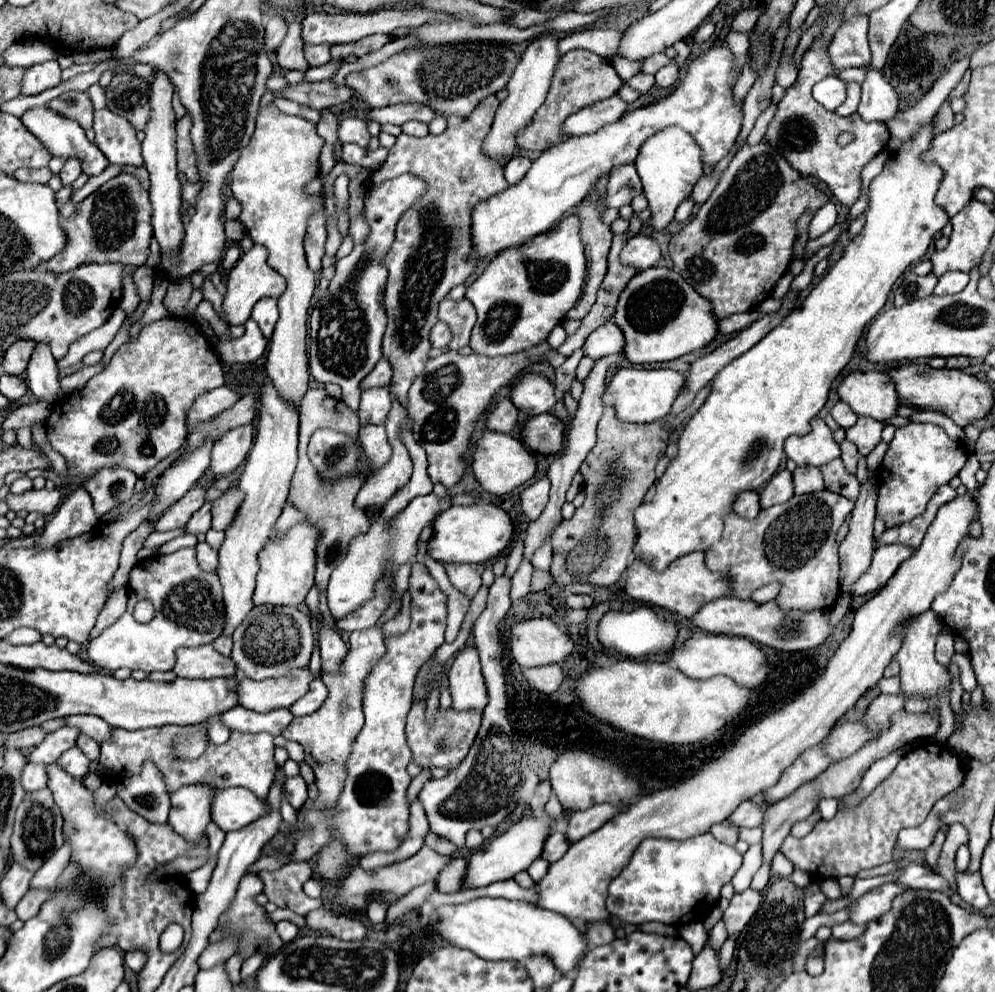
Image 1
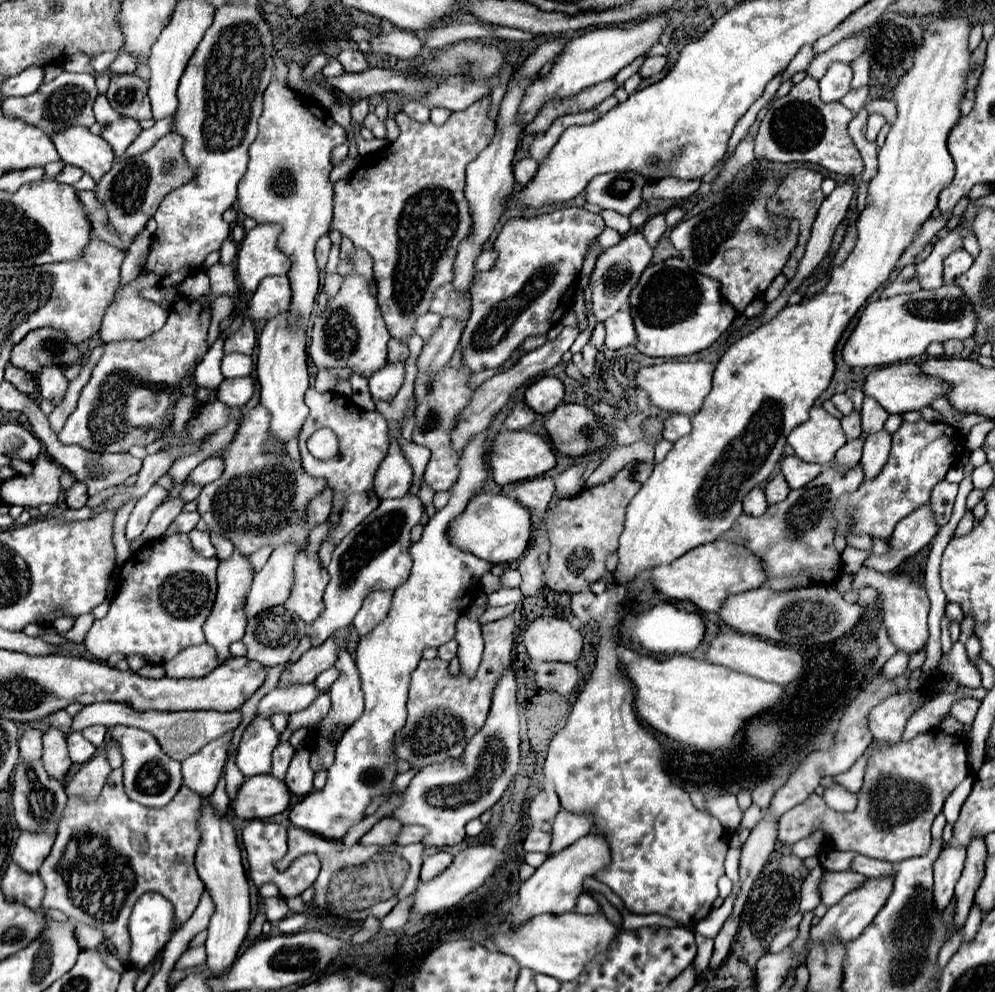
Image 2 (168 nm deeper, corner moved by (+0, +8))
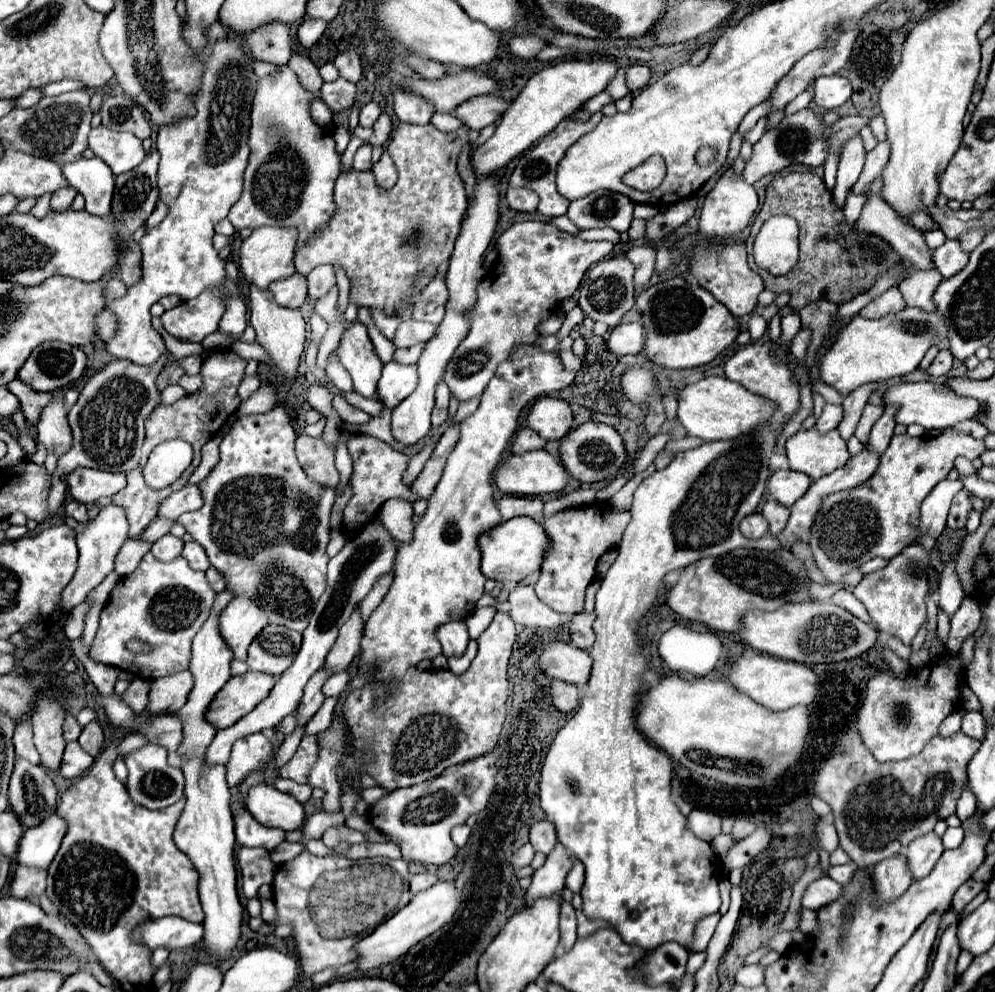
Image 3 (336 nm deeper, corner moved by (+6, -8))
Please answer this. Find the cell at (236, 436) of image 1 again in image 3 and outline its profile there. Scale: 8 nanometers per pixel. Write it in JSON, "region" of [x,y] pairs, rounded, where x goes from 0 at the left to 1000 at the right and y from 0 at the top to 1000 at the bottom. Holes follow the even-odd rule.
{"region":[[[188,488],[188,492],[174,496],[160,512],[160,520],[170,522],[170,524],[178,524],[184,516],[192,516],[192,514],[200,514],[204,510],[204,498],[200,496],[200,490],[196,488]]]}

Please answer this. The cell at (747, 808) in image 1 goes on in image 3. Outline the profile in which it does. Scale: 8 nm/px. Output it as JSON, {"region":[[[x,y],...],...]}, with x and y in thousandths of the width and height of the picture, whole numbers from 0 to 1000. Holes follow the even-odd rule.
{"region":[[[694,817],[694,821],[690,823],[690,833],[698,839],[701,845],[715,849],[725,841],[725,823],[707,817]]]}

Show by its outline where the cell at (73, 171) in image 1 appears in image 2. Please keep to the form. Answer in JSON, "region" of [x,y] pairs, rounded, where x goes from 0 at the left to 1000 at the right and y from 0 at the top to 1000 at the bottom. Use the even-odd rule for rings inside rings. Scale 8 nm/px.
{"region":[[[65,167],[57,177],[55,177],[55,181],[57,183],[63,183],[63,185],[75,185],[75,183],[79,183],[79,179],[83,177],[83,173],[79,171],[79,169],[75,169],[75,167]]]}

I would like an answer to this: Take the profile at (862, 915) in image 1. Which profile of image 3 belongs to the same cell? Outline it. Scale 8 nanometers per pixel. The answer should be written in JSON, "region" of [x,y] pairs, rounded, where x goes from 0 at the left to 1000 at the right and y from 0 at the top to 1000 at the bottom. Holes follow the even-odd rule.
{"region":[[[827,883],[811,893],[807,903],[807,915],[821,919],[823,915],[829,915],[831,911],[839,909],[845,901],[847,901],[847,893],[835,887],[833,883]]]}

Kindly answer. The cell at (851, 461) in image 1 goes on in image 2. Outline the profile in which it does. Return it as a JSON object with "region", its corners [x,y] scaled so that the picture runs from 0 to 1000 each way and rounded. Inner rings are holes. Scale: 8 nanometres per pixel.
{"region":[[[857,413],[855,417],[845,421],[845,429],[847,429],[847,433],[849,433],[853,444],[861,442],[865,438],[865,417],[861,413]]]}

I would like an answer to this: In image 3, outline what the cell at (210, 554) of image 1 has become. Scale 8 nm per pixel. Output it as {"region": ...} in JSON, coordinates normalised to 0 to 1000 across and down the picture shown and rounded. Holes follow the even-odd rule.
{"region":[[[188,546],[186,552],[184,552],[184,560],[188,563],[190,571],[196,573],[196,575],[206,577],[206,575],[212,571],[210,565],[208,565],[208,558],[204,556],[204,552],[202,552],[198,546]]]}

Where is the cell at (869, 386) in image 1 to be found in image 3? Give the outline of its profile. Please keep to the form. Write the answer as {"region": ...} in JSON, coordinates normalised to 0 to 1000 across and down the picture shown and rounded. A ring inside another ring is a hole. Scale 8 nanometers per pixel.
{"region":[[[906,385],[899,389],[893,389],[889,399],[887,399],[889,409],[904,409],[899,415],[899,425],[902,427],[924,427],[930,433],[948,433],[952,429],[958,429],[966,423],[974,423],[982,417],[984,405],[978,401],[966,401],[962,399],[956,391],[950,387],[940,387],[940,385]]]}

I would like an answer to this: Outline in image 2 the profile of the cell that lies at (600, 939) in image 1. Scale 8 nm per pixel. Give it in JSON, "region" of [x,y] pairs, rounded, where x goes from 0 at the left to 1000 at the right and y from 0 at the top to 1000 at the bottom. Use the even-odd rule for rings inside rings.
{"region":[[[584,901],[584,903],[580,905],[578,919],[580,919],[580,921],[596,921],[596,919],[602,919],[602,911],[600,911],[594,903]]]}

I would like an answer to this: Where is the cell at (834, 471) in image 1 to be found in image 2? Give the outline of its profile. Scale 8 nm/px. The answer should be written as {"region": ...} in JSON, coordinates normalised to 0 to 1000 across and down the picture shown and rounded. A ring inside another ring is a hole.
{"region":[[[867,442],[853,444],[837,462],[837,466],[847,468],[849,472],[857,472],[865,464],[865,454],[867,454]]]}

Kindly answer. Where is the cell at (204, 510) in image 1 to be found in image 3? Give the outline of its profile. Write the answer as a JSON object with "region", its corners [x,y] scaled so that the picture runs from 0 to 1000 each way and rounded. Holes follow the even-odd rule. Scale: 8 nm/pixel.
{"region":[[[166,538],[164,542],[160,542],[154,550],[152,550],[152,558],[164,567],[168,565],[174,565],[182,558],[184,554],[184,544],[174,540],[174,538]]]}

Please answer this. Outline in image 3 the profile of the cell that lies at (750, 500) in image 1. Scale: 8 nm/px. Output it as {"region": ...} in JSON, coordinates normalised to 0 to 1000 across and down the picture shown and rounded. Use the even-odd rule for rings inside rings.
{"region":[[[757,516],[755,520],[749,520],[745,524],[745,536],[747,536],[749,542],[761,544],[761,542],[765,542],[765,540],[769,540],[773,536],[773,528],[763,516]]]}

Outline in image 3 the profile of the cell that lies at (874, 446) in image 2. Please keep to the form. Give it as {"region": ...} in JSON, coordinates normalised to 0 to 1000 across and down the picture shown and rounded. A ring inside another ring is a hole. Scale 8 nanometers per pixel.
{"region":[[[889,409],[889,415],[887,419],[879,425],[879,431],[875,433],[875,440],[873,440],[873,446],[871,446],[871,454],[879,456],[881,460],[885,460],[891,450],[893,450],[893,444],[897,440],[897,431],[899,431],[899,423],[897,423],[897,417],[899,417],[899,411],[895,409]]]}

